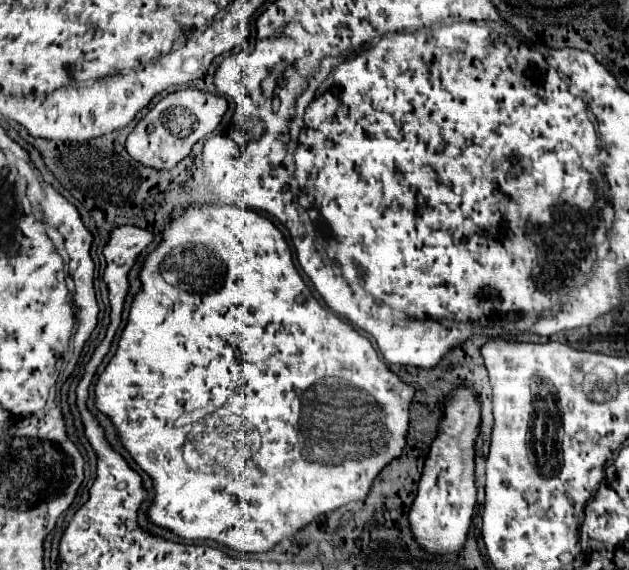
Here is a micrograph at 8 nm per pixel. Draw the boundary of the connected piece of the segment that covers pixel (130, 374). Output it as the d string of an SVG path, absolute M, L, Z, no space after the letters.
M192 206L184 212L172 212L172 220L162 236L164 240L144 260L144 268L140 272L142 292L138 292L132 302L130 318L118 342L116 354L98 378L94 402L96 408L112 420L122 444L128 448L132 458L154 480L156 498L148 508L148 518L154 524L168 528L188 540L214 540L242 552L266 552L276 542L310 524L316 516L336 510L348 502L362 500L368 494L378 472L392 458L398 458L406 444L404 438L408 430L408 404L414 392L394 372L390 372L366 336L356 332L348 322L342 322L330 310L322 308L320 302L310 294L308 286L292 264L292 252L284 240L284 234L270 222L270 218L264 218L262 214L244 206Z

